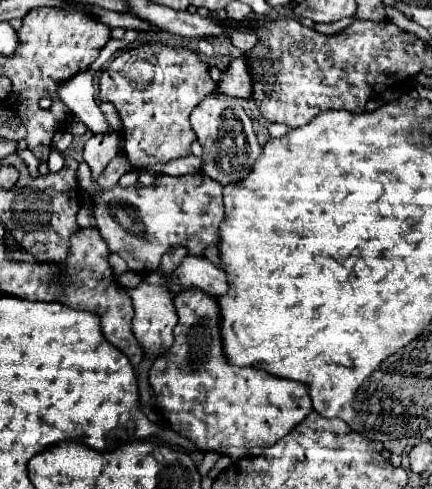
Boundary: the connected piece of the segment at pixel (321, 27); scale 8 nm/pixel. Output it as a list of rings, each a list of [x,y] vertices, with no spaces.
[[[347,18],[347,20],[341,20],[341,22],[337,22],[337,24],[315,24],[315,28],[313,28],[313,30],[321,32],[321,34],[327,34],[327,36],[333,36],[333,34],[343,32],[351,22],[353,22],[353,20],[351,20],[351,18]]]

